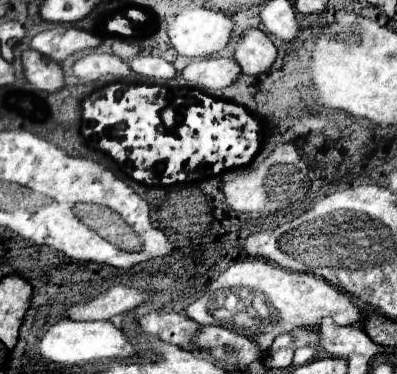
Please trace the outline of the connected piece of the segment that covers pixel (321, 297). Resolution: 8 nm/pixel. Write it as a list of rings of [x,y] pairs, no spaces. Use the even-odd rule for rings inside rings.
[[[245,258],[231,264],[223,274],[209,282],[203,296],[183,308],[183,314],[197,324],[217,324],[243,336],[257,336],[263,348],[271,346],[275,336],[289,332],[297,326],[317,326],[325,316],[329,316],[335,324],[341,326],[359,324],[359,320],[363,318],[361,310],[353,306],[349,296],[345,296],[341,290],[333,288],[325,280],[313,274],[285,270],[263,258]],[[301,304],[305,306],[305,324],[299,320],[303,314]]]

